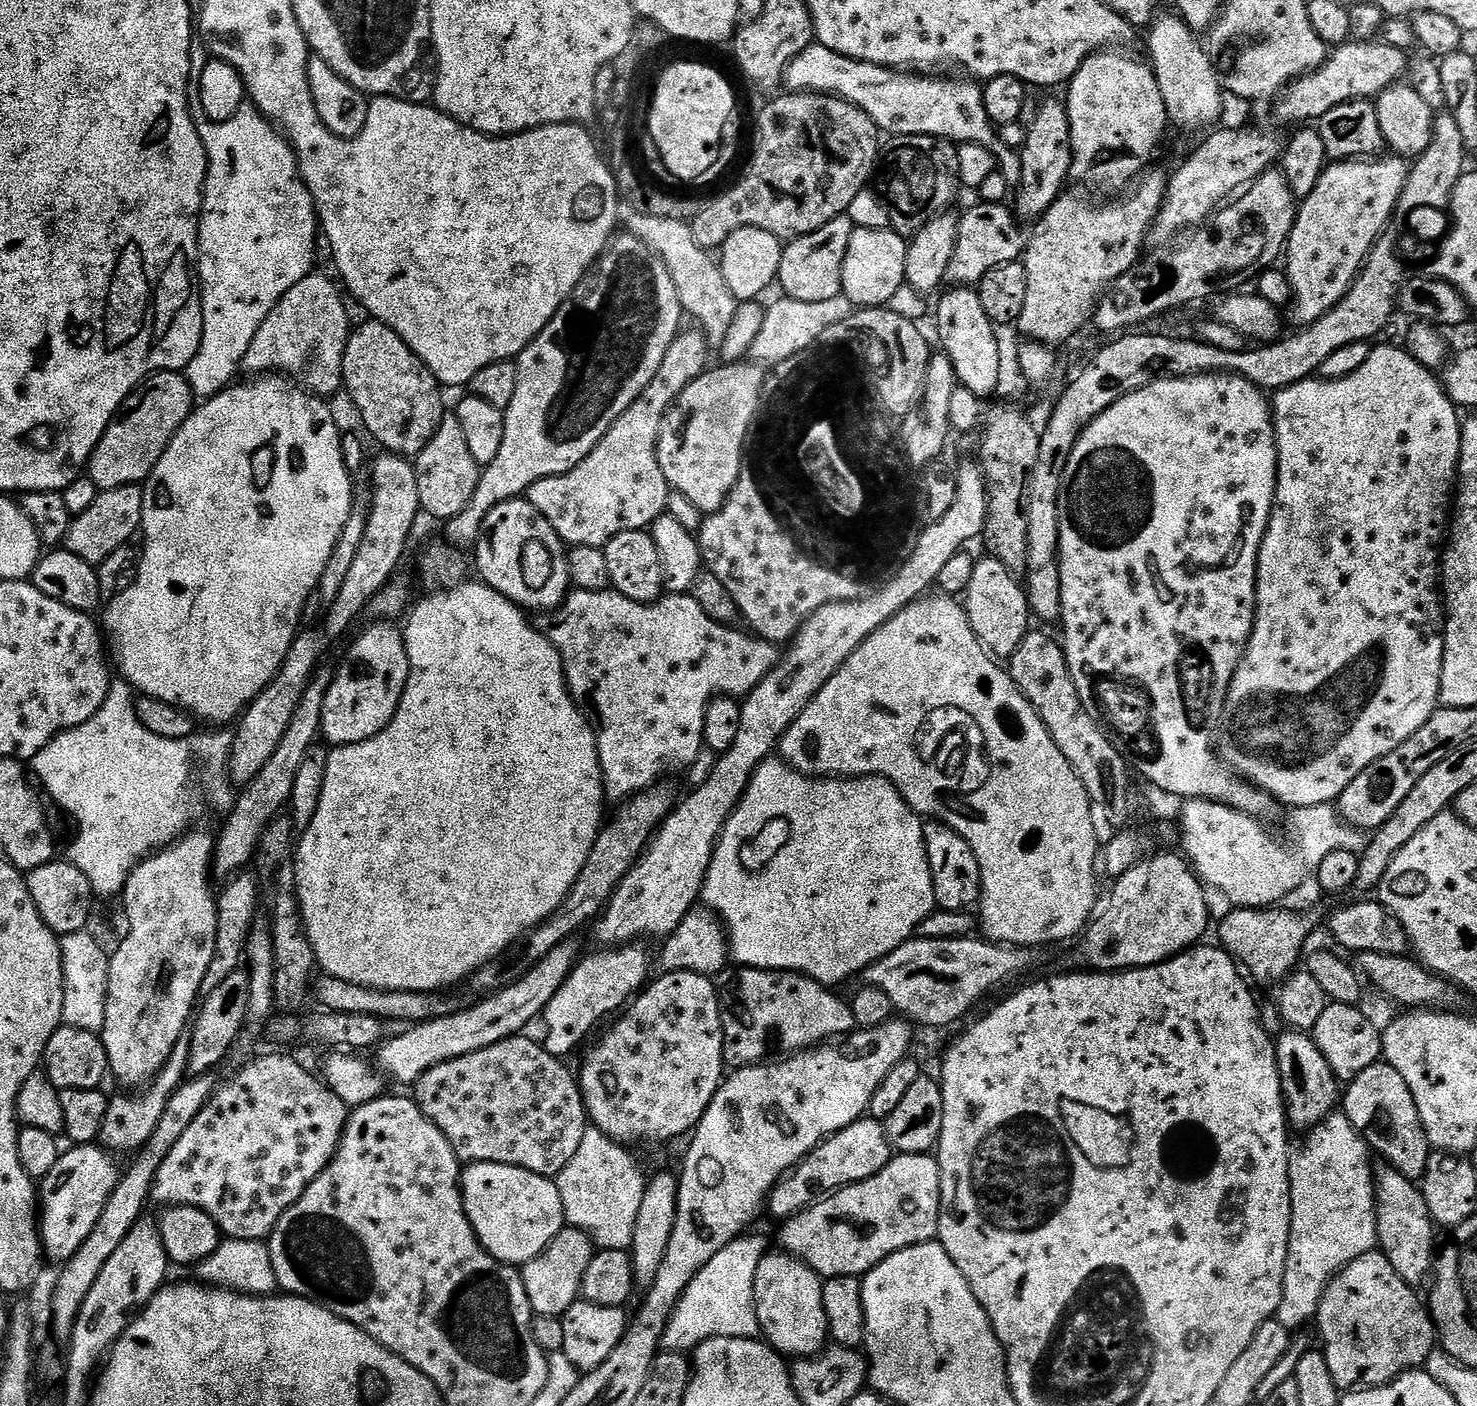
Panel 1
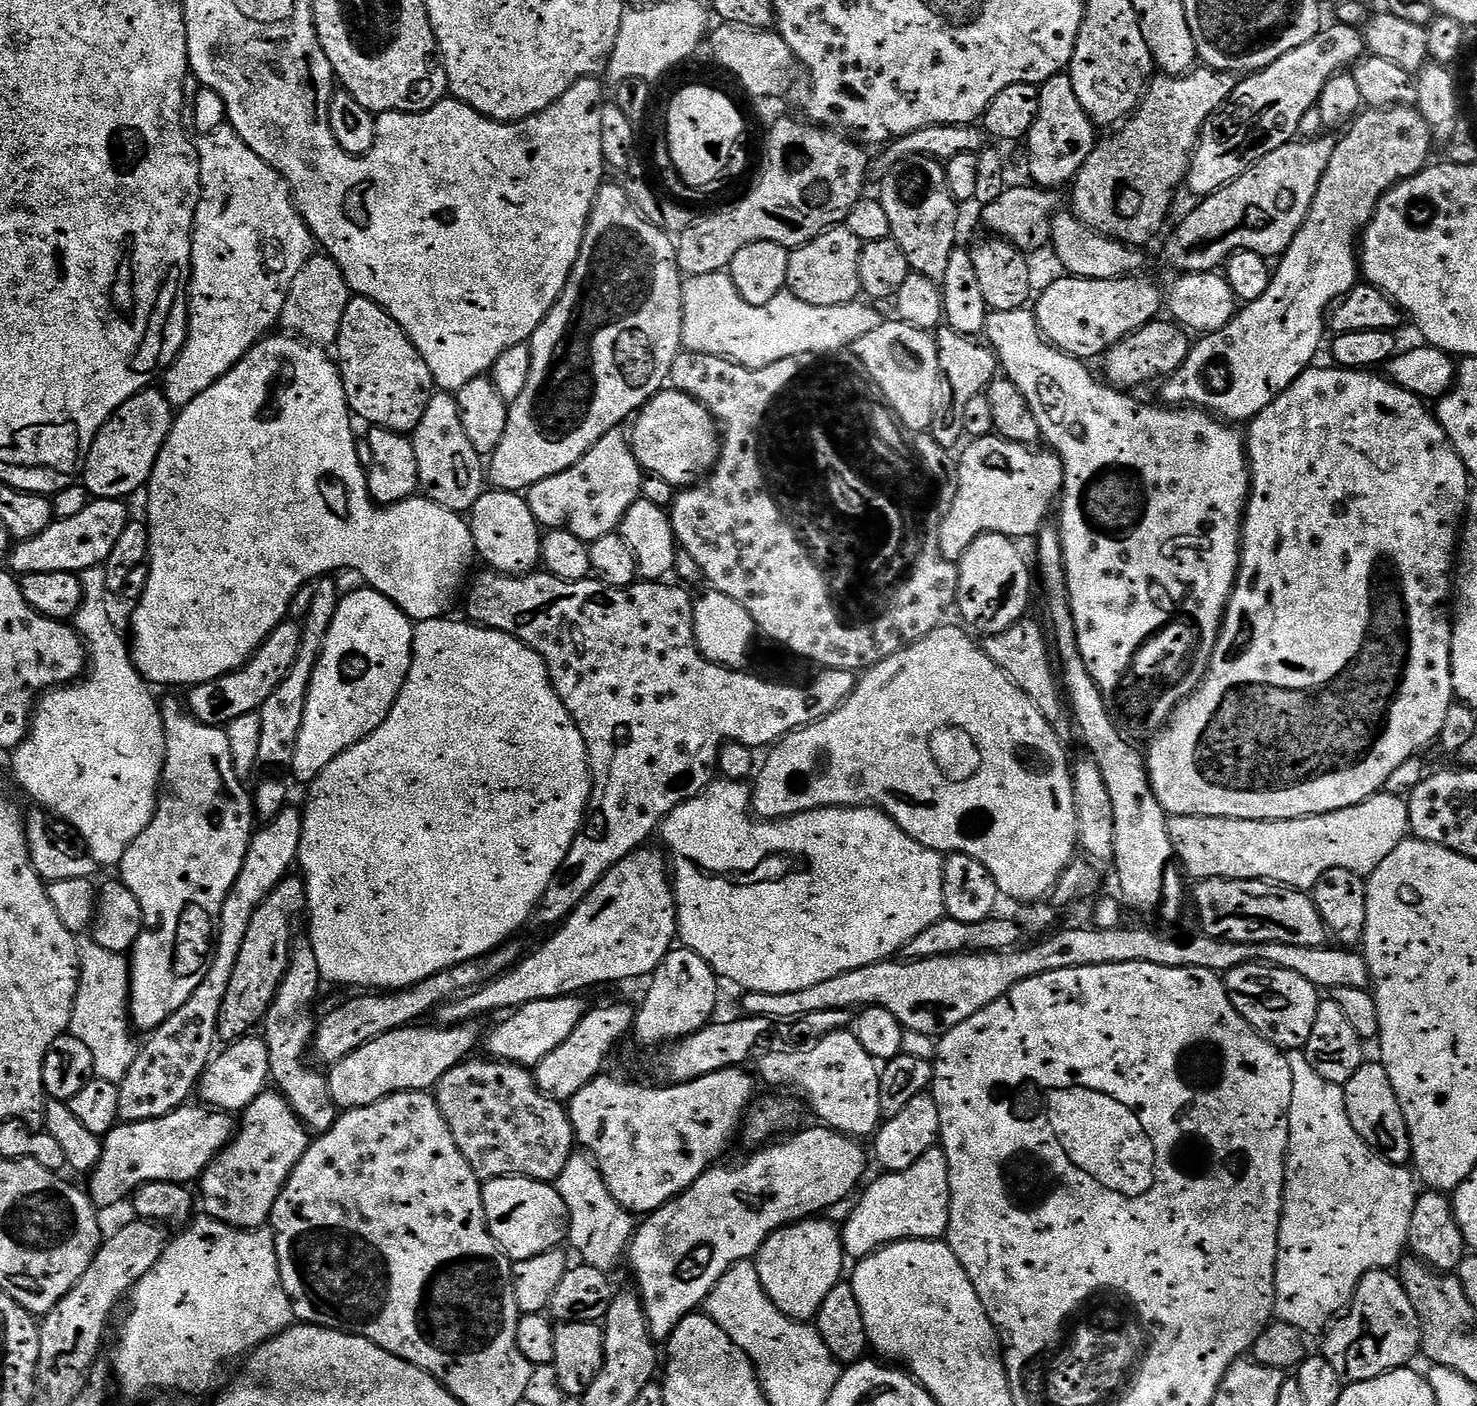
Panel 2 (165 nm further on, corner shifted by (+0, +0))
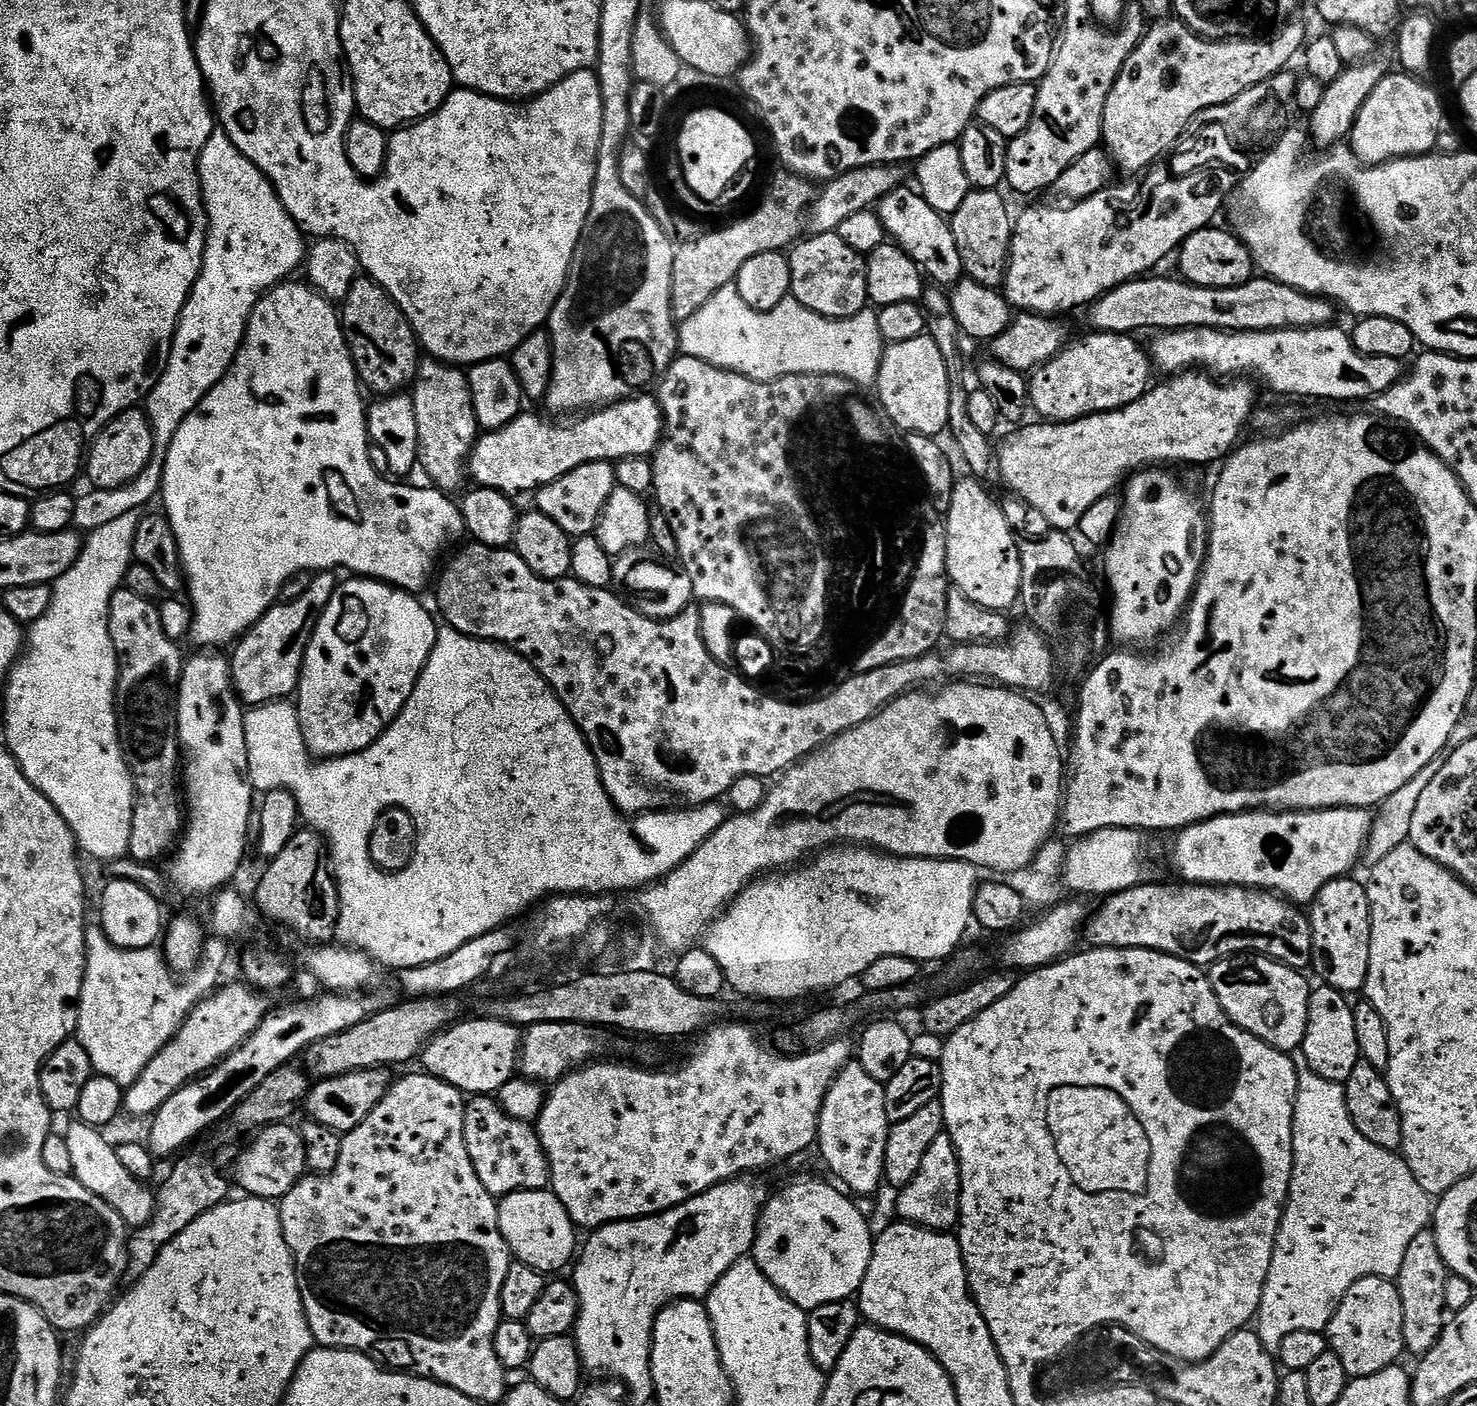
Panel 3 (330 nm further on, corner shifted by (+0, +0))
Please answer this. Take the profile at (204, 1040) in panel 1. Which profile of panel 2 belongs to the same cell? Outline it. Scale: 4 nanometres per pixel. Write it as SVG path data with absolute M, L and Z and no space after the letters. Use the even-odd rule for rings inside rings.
M289 874L273 892L262 902L262 906L250 918L250 927L246 930L246 938L242 942L242 950L238 954L238 962L234 962L234 978L230 978L230 986L226 989L226 998L222 998L222 1010L218 1014L217 1037L221 1041L240 1040L253 1030L261 1027L264 1015L270 1010L274 998L278 994L278 986L288 969L288 957L292 940L292 915L303 913L306 908L306 889L299 875Z

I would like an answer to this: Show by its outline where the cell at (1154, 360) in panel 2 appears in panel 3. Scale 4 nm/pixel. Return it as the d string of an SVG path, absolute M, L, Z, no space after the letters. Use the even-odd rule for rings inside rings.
M1092 332L1081 338L1077 344L1069 343L1067 346L1060 349L1060 353L1056 355L1053 360L1047 360L1046 363L1041 364L1039 368L1035 369L1031 373L1028 381L1028 399L1030 401L1030 408L1033 413L1037 412L1037 417L1043 418L1048 422L1063 422L1065 420L1077 420L1083 416L1089 416L1090 414L1098 414L1099 412L1113 412L1119 408L1125 408L1130 402L1134 402L1138 398L1142 398L1144 393L1148 391L1150 387L1150 381L1152 372L1154 373L1154 365L1150 359L1149 353L1139 344L1139 339L1133 338L1131 335L1122 332Z

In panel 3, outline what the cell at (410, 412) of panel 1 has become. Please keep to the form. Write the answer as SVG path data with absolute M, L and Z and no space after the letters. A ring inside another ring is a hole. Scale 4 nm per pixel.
M371 278L353 282L342 302L342 323L356 374L367 391L369 388L375 394L400 394L415 381L422 359L416 332L379 282Z

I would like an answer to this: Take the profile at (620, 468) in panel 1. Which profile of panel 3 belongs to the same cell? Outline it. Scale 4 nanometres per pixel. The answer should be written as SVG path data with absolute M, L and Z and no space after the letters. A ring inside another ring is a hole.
M599 460L578 466L578 470L570 470L570 474L562 474L554 482L537 488L534 493L535 507L546 518L558 522L569 538L590 536L595 533L600 516L604 513L610 494L617 488L616 469L609 461Z

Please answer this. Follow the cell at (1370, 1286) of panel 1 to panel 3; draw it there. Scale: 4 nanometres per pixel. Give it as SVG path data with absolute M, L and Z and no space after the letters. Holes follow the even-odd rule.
M1377 1276L1362 1278L1350 1286L1346 1298L1338 1306L1326 1329L1330 1351L1342 1358L1350 1378L1378 1374L1393 1367L1400 1355L1405 1355L1402 1334L1402 1298L1395 1283Z

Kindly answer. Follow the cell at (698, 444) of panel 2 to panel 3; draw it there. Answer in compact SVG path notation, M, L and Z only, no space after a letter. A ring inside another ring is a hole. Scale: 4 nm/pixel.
M636 394L629 399L601 407L599 410L588 410L583 414L560 414L555 418L548 414L535 416L534 413L525 411L505 428L484 432L477 439L468 458L468 472L471 479L473 476L476 479L475 483L482 488L493 488L509 494L515 492L532 494L537 488L562 478L562 474L578 470L578 466L583 464L599 460L617 462L632 457L651 457L664 434L664 415L660 409L659 399L655 395L644 395L648 394Z

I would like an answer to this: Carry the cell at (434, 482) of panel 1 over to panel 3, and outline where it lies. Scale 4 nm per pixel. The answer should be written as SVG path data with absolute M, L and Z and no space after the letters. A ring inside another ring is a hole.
M431 358L421 359L416 369L414 387L410 392L414 402L414 418L418 418L418 468L429 476L435 487L449 493L455 493L455 488L463 482L468 472L468 458L472 454L472 447L478 439L478 425L474 414L474 402L470 394L468 378L463 367L446 364L443 360Z

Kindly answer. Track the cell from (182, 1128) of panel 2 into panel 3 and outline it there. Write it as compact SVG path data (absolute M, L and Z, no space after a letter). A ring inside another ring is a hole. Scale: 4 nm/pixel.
M288 1122L269 1124L268 1127L260 1129L251 1141L252 1148L241 1154L240 1161L236 1164L236 1180L245 1188L243 1191L247 1195L279 1202L308 1172L306 1148L299 1131L295 1127L291 1128L292 1126Z

